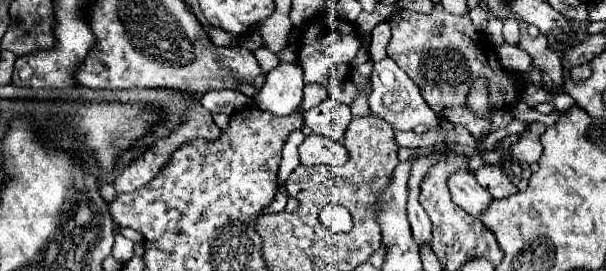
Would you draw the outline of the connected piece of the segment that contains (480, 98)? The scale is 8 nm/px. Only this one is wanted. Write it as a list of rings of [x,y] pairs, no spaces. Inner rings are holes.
[[[478,76],[476,80],[472,80],[472,86],[470,86],[470,92],[468,92],[468,98],[466,98],[466,108],[476,112],[478,116],[486,116],[492,108],[488,94],[490,94],[490,86],[488,86],[486,78]]]

